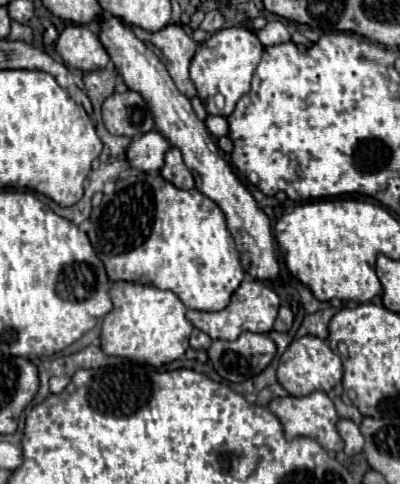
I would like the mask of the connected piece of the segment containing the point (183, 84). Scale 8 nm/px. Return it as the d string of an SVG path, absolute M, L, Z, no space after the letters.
M169 23L155 33L149 33L131 25L129 29L147 45L147 49L151 49L165 63L177 89L185 97L195 97L195 85L189 79L189 61L195 55L197 45L183 31L183 27L179 23Z

